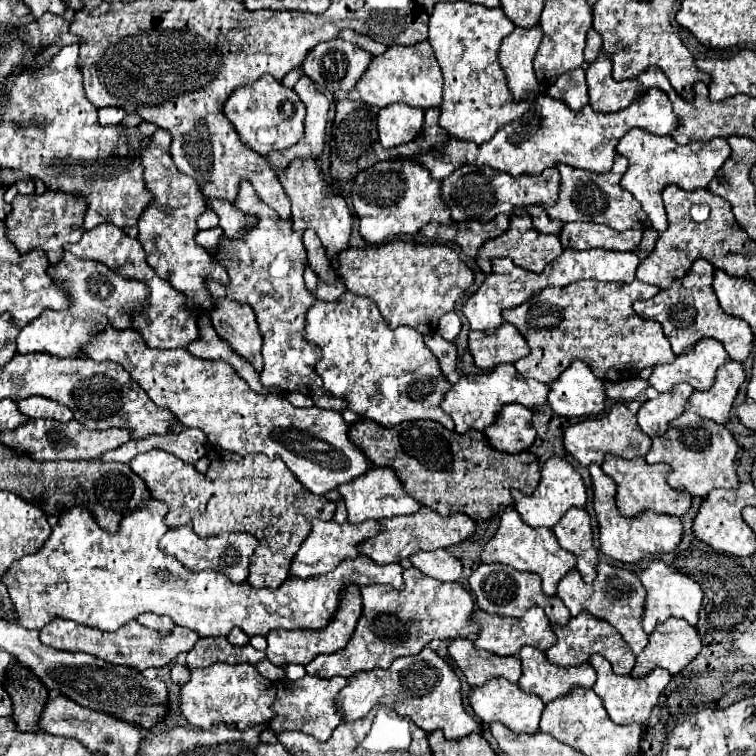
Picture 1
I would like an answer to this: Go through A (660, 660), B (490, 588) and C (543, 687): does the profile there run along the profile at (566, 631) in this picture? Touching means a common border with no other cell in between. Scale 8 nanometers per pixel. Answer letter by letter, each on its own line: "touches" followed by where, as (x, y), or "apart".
A: touches (634, 664)
B: touches (559, 624)
C: touches (561, 665)

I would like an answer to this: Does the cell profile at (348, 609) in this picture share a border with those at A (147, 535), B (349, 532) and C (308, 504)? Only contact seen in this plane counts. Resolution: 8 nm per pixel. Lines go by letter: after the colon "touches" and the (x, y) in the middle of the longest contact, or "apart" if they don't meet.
A: touches (329, 618)
B: apart
C: apart

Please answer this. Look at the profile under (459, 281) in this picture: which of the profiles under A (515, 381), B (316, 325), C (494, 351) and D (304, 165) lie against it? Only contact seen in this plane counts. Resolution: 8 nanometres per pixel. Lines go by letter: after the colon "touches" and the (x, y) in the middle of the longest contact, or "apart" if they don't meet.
A: apart
B: touches (382, 315)
C: apart
D: touches (342, 251)

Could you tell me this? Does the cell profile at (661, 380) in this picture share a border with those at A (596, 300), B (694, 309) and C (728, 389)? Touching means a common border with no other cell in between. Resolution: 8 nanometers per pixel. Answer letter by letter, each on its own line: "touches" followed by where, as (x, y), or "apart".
A: touches (666, 363)
B: touches (713, 339)
C: touches (713, 378)

